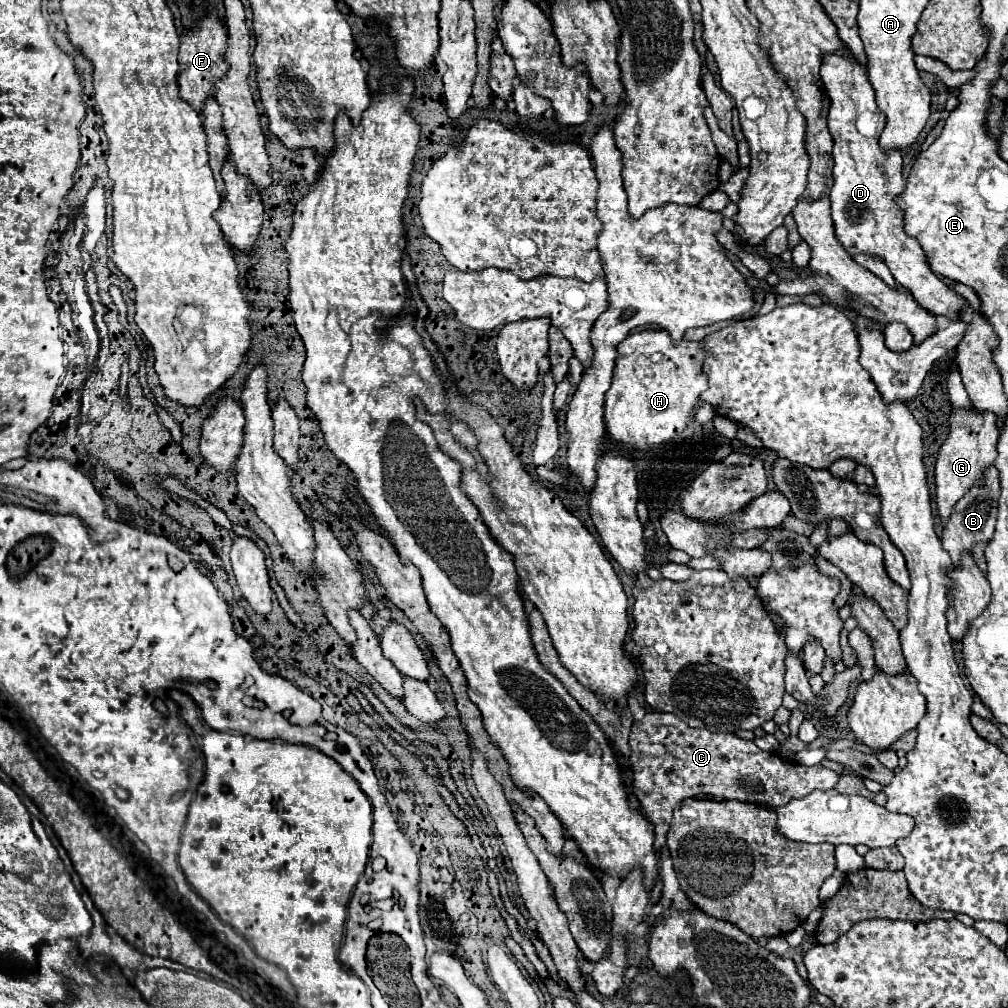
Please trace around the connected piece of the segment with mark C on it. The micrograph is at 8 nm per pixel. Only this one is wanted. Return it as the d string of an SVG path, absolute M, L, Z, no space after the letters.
M646 713L642 721L634 721L630 733L630 767L634 773L636 797L644 815L656 827L654 847L666 843L672 811L688 797L738 799L776 809L794 797L804 797L814 789L832 789L840 775L822 765L800 765L782 759L776 751L762 751L754 741L740 739L732 733L712 733L688 727L678 715Z

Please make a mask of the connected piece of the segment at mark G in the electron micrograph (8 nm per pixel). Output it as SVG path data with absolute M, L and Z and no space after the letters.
M974 407L966 409L952 409L950 415L950 435L940 447L938 459L936 459L936 471L934 471L934 481L936 481L936 507L942 523L950 519L950 513L958 499L962 499L972 487L982 485L986 469L994 463L998 451L998 437L1000 431L996 427L996 415L994 413L978 413Z

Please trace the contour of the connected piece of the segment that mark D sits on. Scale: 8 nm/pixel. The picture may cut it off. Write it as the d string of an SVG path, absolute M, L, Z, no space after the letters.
M832 53L826 55L824 63L822 63L822 81L826 87L826 93L830 97L830 115L828 115L828 127L830 133L834 137L834 149L832 149L832 157L834 157L834 185L832 185L832 193L830 193L830 201L832 201L832 219L834 219L834 227L838 233L838 241L846 247L846 251L850 251L850 255L856 253L874 253L880 255L886 265L890 267L894 279L906 287L908 291L912 291L914 299L926 307L928 311L936 313L936 315L944 315L948 319L958 321L958 317L962 317L962 307L968 305L968 301L954 293L928 265L926 253L922 251L922 247L918 245L916 239L908 237L904 231L904 211L898 207L898 203L894 201L896 195L900 195L904 191L904 181L902 181L902 155L898 149L890 149L884 151L878 143L880 133L886 125L886 115L880 113L880 109L876 107L876 99L874 99L874 89L866 77L866 71L860 67L860 63L854 57L848 57L846 53Z

